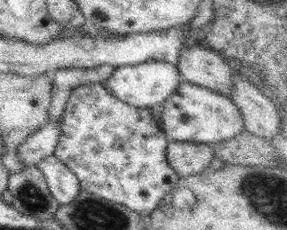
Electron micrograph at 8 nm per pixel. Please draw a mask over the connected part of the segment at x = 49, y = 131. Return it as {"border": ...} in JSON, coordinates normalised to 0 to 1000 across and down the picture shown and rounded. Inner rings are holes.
{"border":[[[213,513],[164,526],[136,570],[108,583],[73,639],[59,643],[66,691],[87,722],[125,717],[171,674],[185,674],[209,600]]]}

